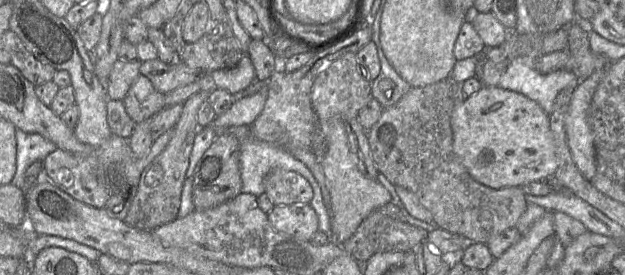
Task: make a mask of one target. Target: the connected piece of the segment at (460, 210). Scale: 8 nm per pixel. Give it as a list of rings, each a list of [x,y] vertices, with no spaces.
[[[448,78],[425,87],[413,87],[395,104],[384,108],[379,120],[368,131],[372,159],[379,171],[394,186],[414,193],[433,216],[436,228],[461,235],[470,243],[486,244],[502,231],[515,227],[527,207],[522,187],[492,189],[474,180],[453,151],[451,115],[467,97],[462,84]]]

